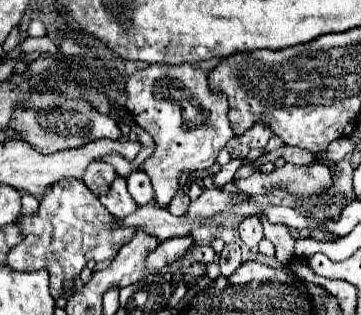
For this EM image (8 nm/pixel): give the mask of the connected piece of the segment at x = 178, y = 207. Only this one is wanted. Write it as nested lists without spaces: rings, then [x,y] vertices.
[[[178,189],[178,193],[174,195],[174,199],[168,205],[168,211],[172,215],[186,215],[188,207],[190,207],[190,197],[184,193],[184,189]]]

